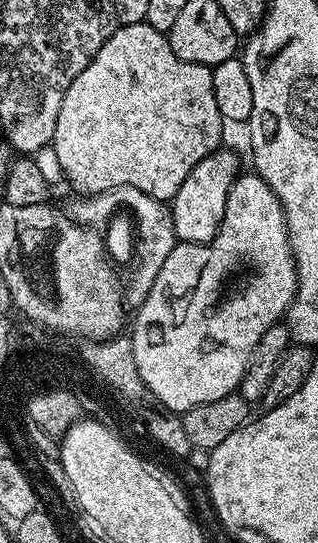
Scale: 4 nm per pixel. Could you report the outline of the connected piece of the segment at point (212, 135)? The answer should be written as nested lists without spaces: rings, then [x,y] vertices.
[[[140,23],[118,29],[101,47],[101,51],[97,51],[97,55],[89,63],[89,67],[85,67],[85,71],[81,71],[81,75],[77,75],[77,79],[73,79],[73,83],[69,83],[69,91],[65,91],[65,99],[61,99],[61,111],[57,111],[57,131],[53,148],[57,151],[57,163],[61,163],[61,171],[66,184],[71,184],[76,189],[76,194],[79,195],[104,193],[117,187],[132,185],[137,187],[137,191],[145,191],[145,195],[153,195],[153,199],[170,202],[171,198],[177,195],[181,183],[185,183],[189,171],[193,171],[193,167],[197,167],[197,163],[201,163],[201,159],[205,159],[220,148],[222,142],[219,140],[223,137],[225,122],[221,111],[217,111],[217,98],[213,96],[211,70],[212,66],[189,63],[178,57],[173,51],[173,47],[167,42],[167,34],[157,31],[151,25]]]

